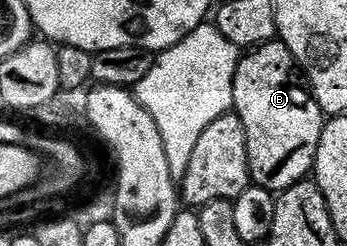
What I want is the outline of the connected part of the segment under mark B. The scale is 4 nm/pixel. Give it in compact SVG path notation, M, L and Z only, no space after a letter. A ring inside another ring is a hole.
M266 41L239 57L233 76L232 108L244 126L251 183L279 192L303 179L313 169L324 113L309 92L309 87L302 81L291 52L281 41Z

